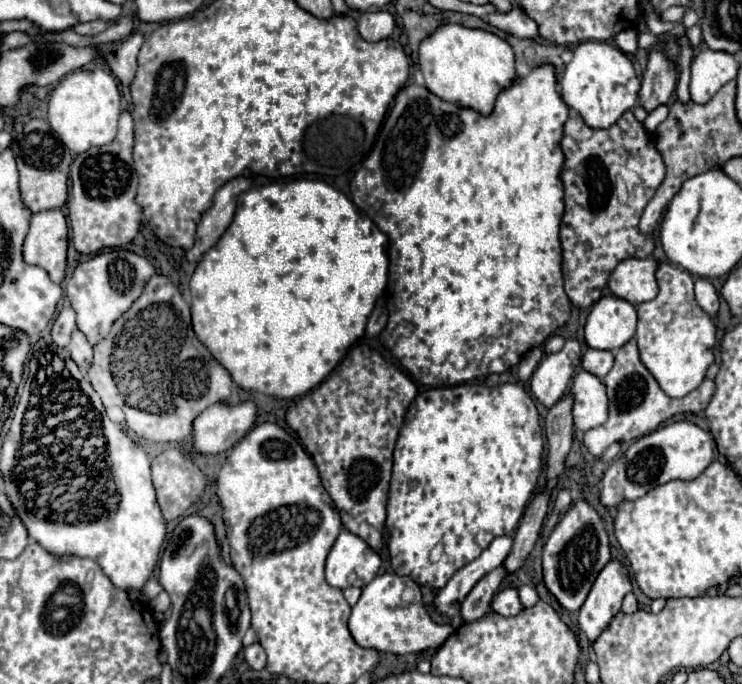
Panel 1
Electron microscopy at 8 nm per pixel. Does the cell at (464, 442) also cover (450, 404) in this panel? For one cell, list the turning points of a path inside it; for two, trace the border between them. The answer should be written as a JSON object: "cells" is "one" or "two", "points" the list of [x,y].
{"cells":"one","points":[[445,424]]}

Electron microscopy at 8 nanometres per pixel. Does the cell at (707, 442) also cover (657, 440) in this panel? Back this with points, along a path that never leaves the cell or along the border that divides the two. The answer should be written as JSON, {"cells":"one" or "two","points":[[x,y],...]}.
{"cells":"one","points":[[705,437]]}

